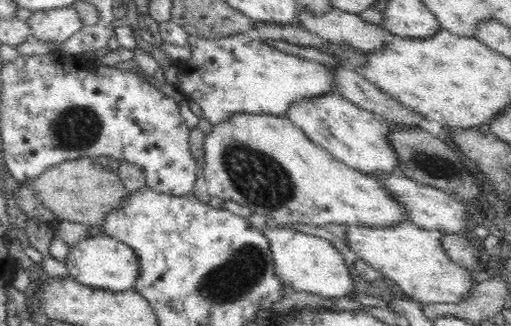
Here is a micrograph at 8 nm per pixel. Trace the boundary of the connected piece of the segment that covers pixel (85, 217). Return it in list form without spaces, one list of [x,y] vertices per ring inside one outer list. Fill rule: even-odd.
[[[84,157],[73,159],[49,167],[43,174],[34,179],[27,179],[28,183],[38,196],[46,209],[54,213],[57,220],[74,221],[89,225],[102,225],[103,219],[113,210],[119,208],[121,203],[130,194],[124,187],[119,174],[111,169],[106,170],[95,158]]]

